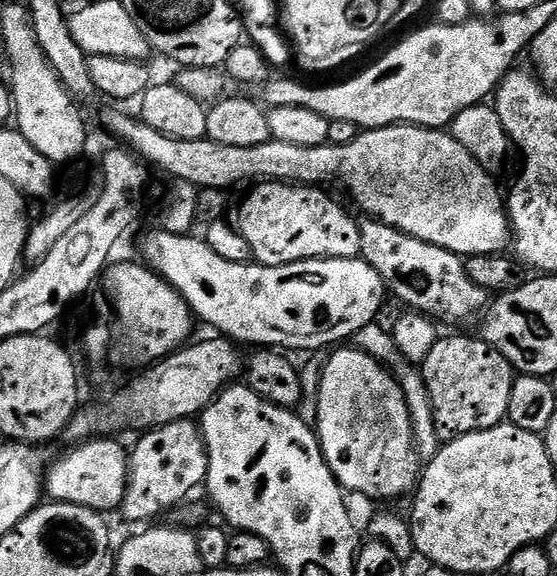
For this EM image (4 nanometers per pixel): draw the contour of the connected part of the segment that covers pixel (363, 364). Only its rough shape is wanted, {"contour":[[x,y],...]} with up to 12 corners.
{"contour":[[341,346],[314,430],[345,492],[396,499],[418,482],[406,397]]}

